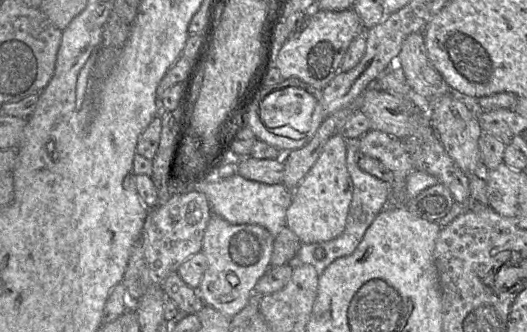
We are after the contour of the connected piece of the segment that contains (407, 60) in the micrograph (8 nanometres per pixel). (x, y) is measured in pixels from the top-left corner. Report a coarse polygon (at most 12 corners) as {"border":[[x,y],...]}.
{"border":[[423,32],[397,57],[412,91],[429,101],[452,91],[428,58]]}

